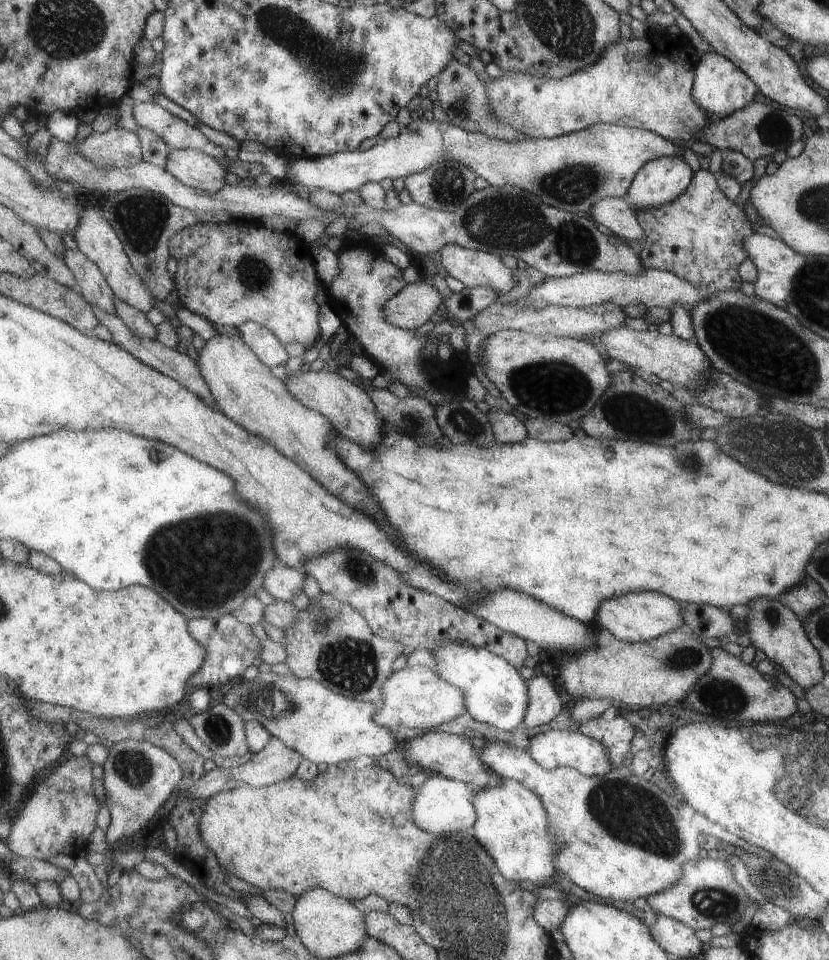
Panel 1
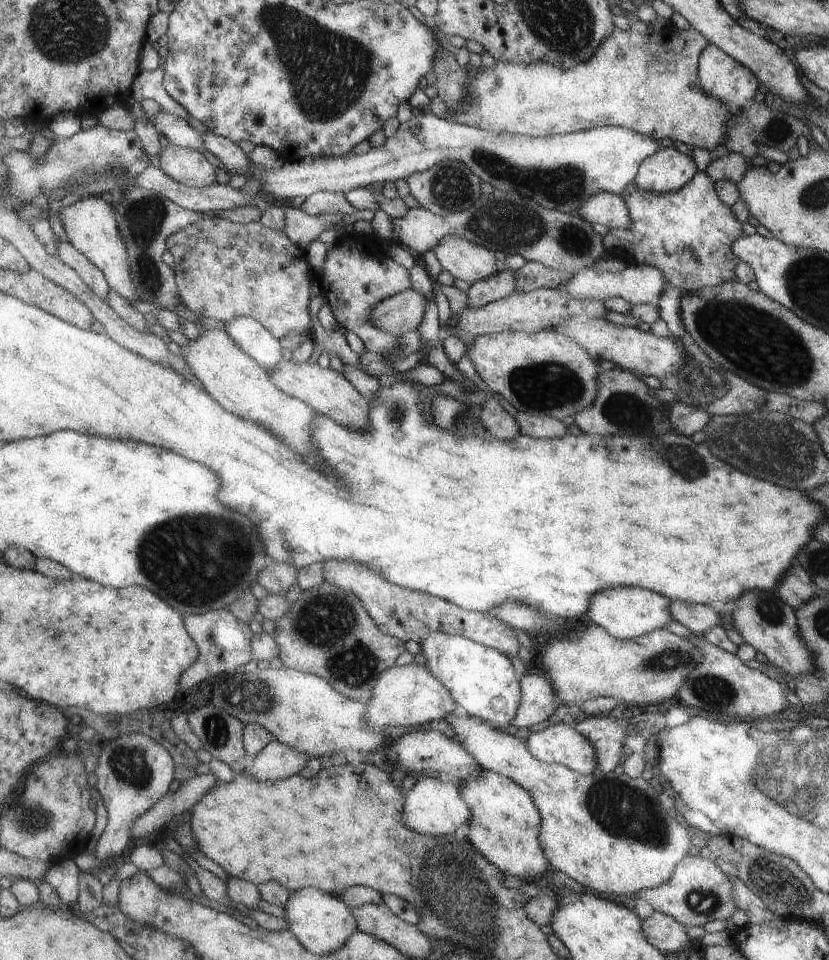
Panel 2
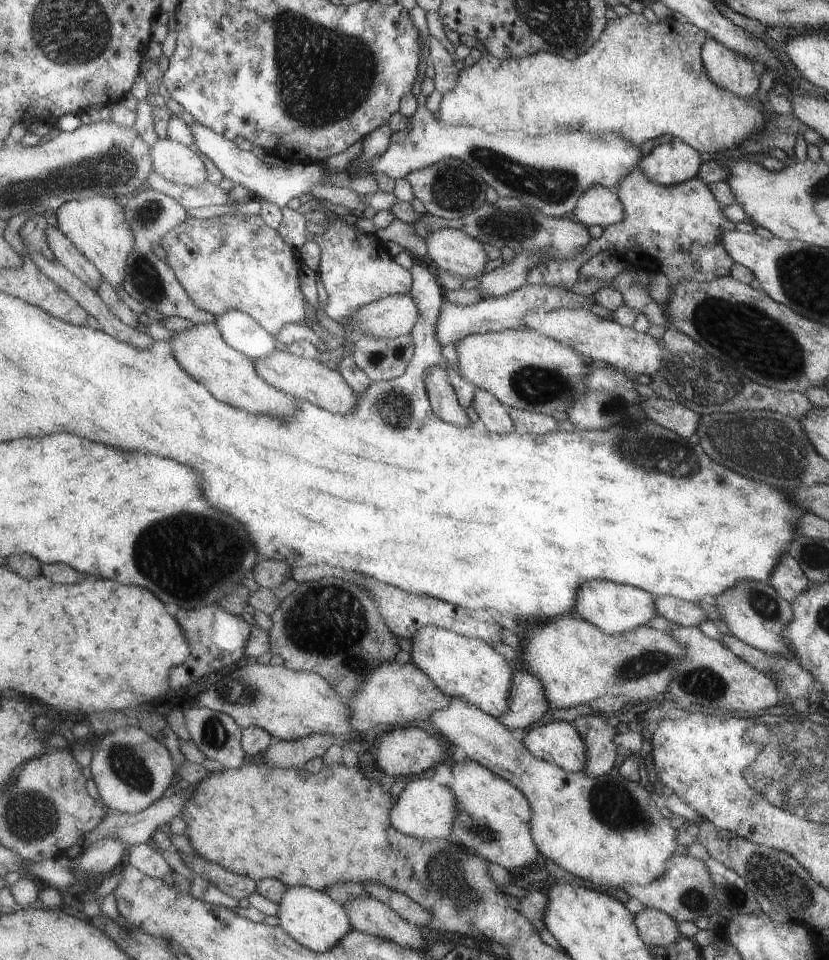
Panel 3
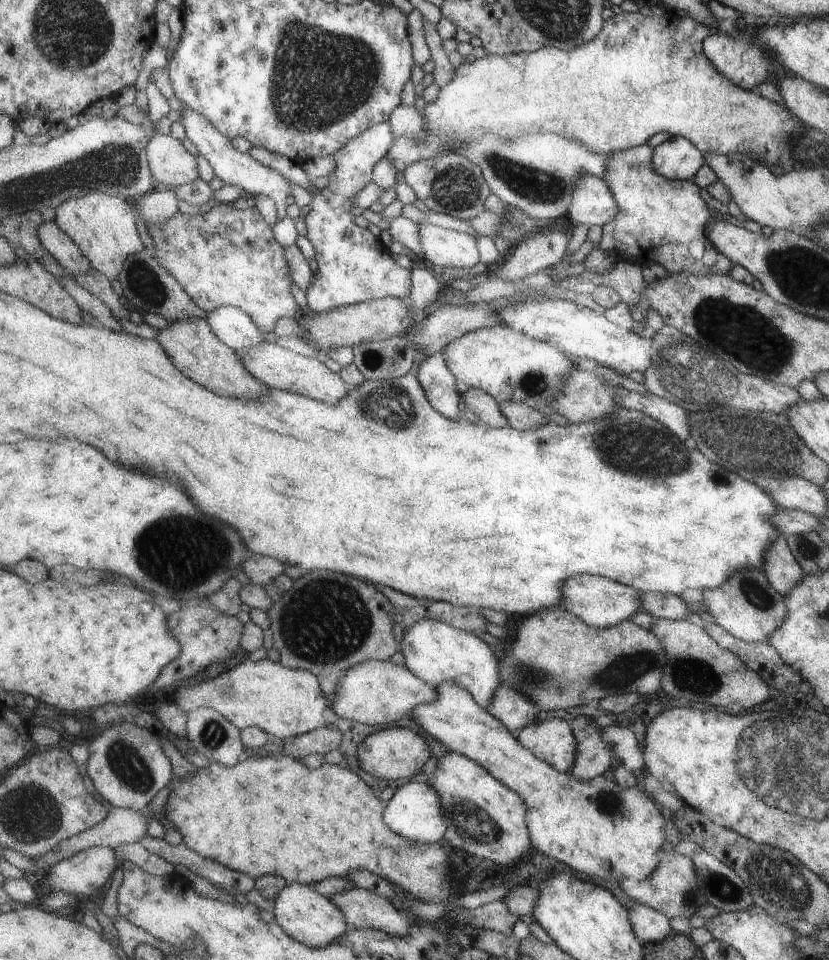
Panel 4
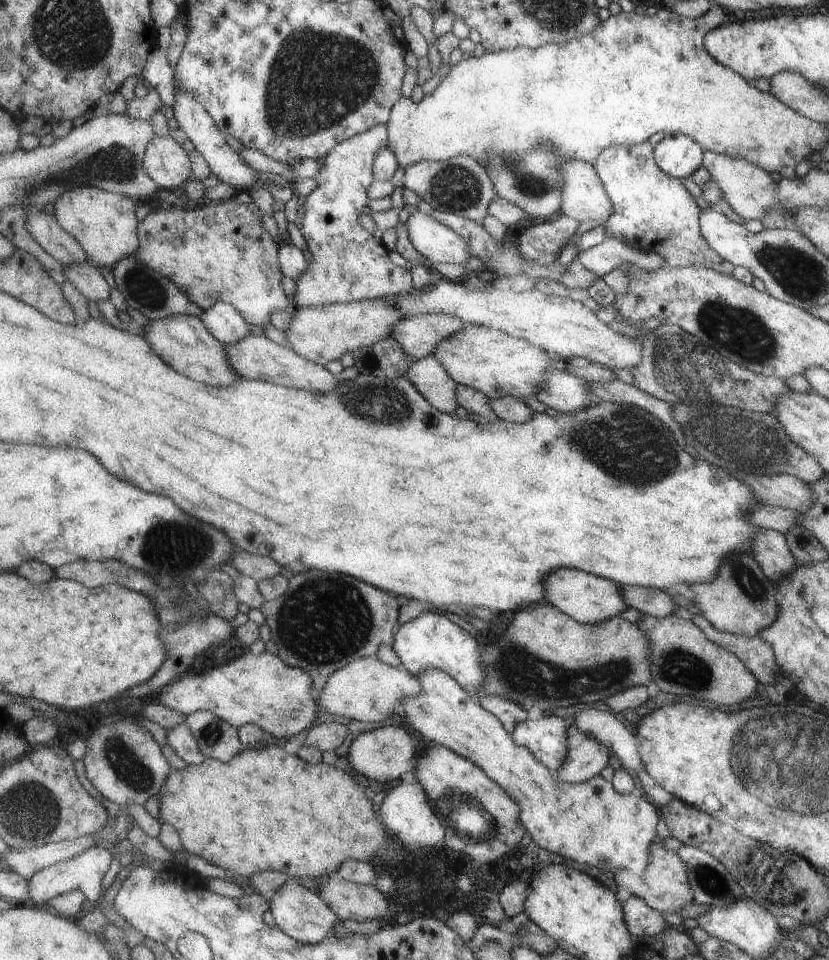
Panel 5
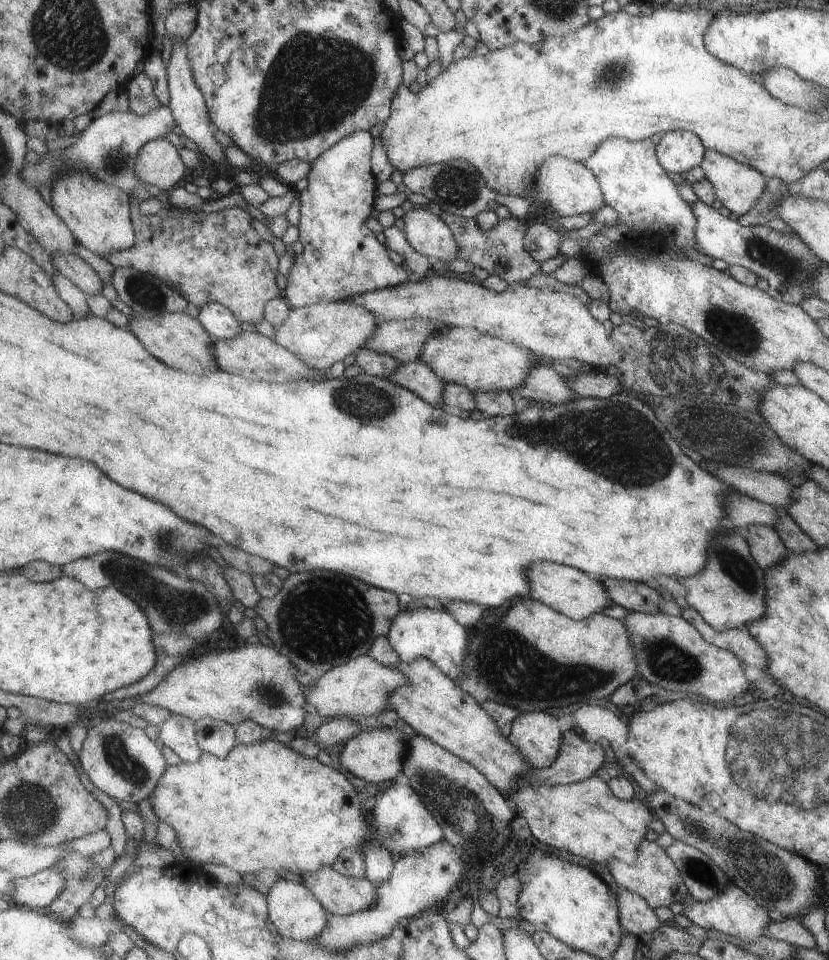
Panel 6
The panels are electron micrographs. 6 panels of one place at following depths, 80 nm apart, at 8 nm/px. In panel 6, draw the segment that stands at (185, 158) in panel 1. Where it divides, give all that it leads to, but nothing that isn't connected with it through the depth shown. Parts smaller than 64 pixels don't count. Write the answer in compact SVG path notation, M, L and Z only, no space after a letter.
M164 138L141 147L134 168L144 183L167 192L173 190L187 172L187 164L181 160L179 150Z

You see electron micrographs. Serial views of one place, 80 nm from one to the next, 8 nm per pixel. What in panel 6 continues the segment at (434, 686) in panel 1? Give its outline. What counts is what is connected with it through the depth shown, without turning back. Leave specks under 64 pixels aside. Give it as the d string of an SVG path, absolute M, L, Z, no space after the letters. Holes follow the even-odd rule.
M363 655L348 663L328 670L325 676L305 688L307 706L322 716L375 716L390 708L389 693L408 683L408 674L391 665L380 664L371 656ZM385 706L389 708L385 708Z

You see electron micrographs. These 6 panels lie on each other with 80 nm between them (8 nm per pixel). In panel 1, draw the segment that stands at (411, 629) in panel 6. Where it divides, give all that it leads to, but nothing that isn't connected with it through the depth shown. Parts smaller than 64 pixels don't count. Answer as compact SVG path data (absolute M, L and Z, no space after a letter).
M445 642L432 654L437 658L439 668L435 670L441 674L441 678L465 692L467 712L475 721L493 726L498 733L511 732L525 722L531 704L528 681L523 680L519 670L503 656L465 642Z

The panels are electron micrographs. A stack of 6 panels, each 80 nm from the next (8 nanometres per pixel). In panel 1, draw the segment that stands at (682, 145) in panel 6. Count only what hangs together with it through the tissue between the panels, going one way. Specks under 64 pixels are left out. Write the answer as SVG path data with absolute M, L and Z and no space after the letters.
M681 157L649 160L637 170L628 187L629 206L636 211L667 204L684 193L692 177L693 172Z

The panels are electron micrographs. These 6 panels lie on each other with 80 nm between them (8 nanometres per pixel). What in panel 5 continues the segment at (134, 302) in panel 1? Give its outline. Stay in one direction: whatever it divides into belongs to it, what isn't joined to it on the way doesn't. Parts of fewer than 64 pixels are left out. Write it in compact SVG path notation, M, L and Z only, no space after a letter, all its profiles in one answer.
M75 188L65 192L55 203L58 222L71 234L87 252L88 258L99 268L114 272L115 266L127 257L142 250L139 224L135 210L139 201L121 194L113 194L101 188Z

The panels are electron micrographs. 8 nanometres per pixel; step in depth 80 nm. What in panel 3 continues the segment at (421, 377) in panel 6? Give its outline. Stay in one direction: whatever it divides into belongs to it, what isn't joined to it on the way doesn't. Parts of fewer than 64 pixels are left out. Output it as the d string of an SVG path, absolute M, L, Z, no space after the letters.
M433 366L426 371L424 380L428 387L432 410L443 422L467 428L472 422L467 416L467 410L459 404L455 388L449 382L450 371L449 366Z

